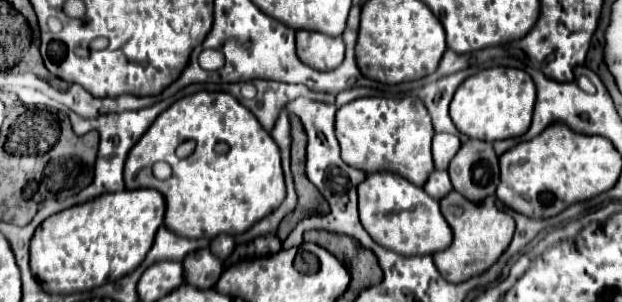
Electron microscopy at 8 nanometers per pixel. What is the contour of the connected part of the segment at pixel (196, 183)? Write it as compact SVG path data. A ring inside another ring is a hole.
M211 91L187 95L155 119L127 155L125 185L127 189L157 189L167 203L167 229L183 237L207 239L213 239L219 233L237 235L247 231L255 221L277 209L285 197L281 153L273 137L259 125L249 109L235 101L235 97ZM187 139L193 139L197 149L191 157L179 159L175 149ZM219 141L229 145L227 153L215 151ZM157 161L171 165L173 173L169 179L155 179L153 165Z

